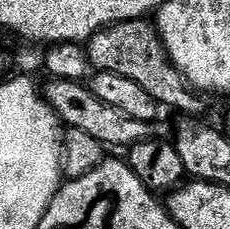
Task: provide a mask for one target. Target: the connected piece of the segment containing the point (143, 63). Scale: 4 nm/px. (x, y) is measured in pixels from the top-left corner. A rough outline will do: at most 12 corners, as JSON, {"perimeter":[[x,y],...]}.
{"perimeter":[[152,20],[116,21],[88,40],[96,72],[139,83],[158,106],[197,115]]}

